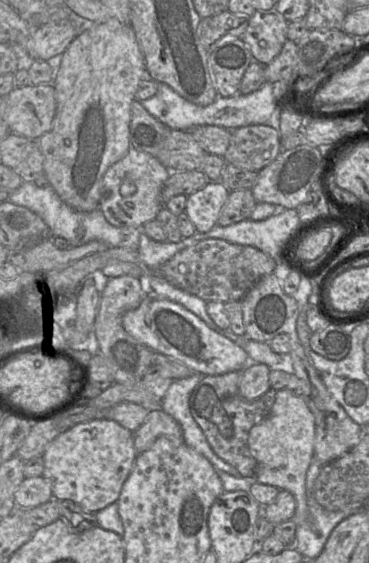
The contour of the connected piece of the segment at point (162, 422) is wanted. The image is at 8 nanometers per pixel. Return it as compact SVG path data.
M156 408L149 410L149 414L143 424L133 432L137 455L149 449L160 436L183 440L180 424L161 408Z

